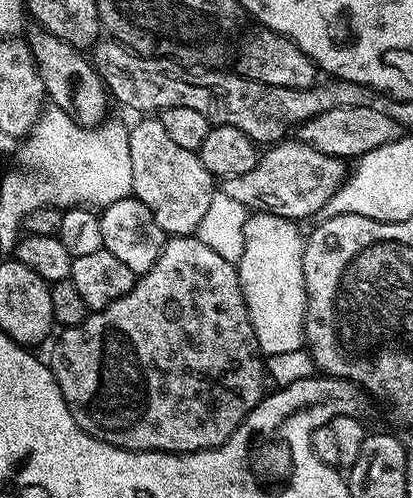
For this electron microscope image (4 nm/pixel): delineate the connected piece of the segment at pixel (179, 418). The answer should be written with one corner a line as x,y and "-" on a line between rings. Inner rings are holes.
195,235
169,236
164,242
164,250
158,263
154,263
154,267
150,267
148,273
137,276
136,286
131,291
104,309
89,312
84,322
80,325
67,326
61,333
64,334
57,339
56,346
52,349
50,368
66,399
70,415
74,415
78,427
82,427
84,433
89,433
91,437
116,445
120,449
153,453
201,453
203,449
216,449
230,440
236,428
246,419
246,415
250,415
253,407
266,395
266,388
264,389
266,361
261,354
252,319
248,314
237,266
231,261
222,259
222,255
210,251
210,247
206,247
206,243
199,241

